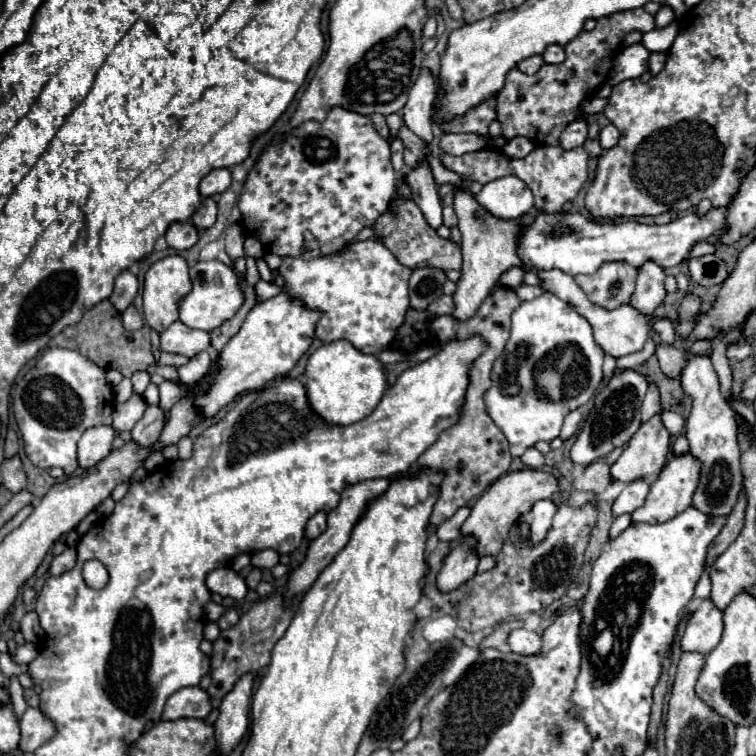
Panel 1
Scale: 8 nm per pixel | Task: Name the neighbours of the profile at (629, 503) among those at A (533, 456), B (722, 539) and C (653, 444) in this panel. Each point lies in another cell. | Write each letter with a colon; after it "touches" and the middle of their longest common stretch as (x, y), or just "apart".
A: apart
B: apart
C: touches (640, 479)

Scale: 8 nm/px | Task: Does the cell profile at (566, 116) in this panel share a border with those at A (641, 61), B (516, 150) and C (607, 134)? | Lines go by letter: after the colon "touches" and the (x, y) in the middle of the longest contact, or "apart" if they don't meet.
A: touches (613, 64)
B: touches (525, 137)
C: apart

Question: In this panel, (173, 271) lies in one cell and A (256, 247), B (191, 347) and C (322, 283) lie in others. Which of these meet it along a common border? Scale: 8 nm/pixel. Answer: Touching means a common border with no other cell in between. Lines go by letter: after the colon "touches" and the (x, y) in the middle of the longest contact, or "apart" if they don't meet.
A: apart
B: touches (168, 325)
C: apart

